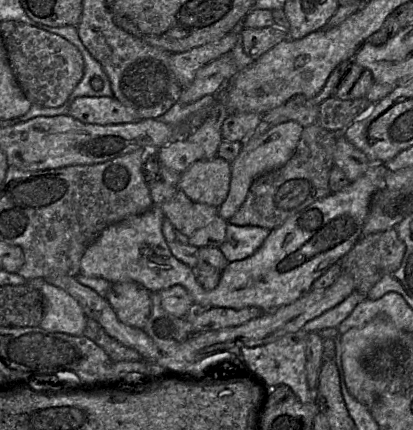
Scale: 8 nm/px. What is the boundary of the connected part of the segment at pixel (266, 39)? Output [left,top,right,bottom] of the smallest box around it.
[240,26,287,61]

